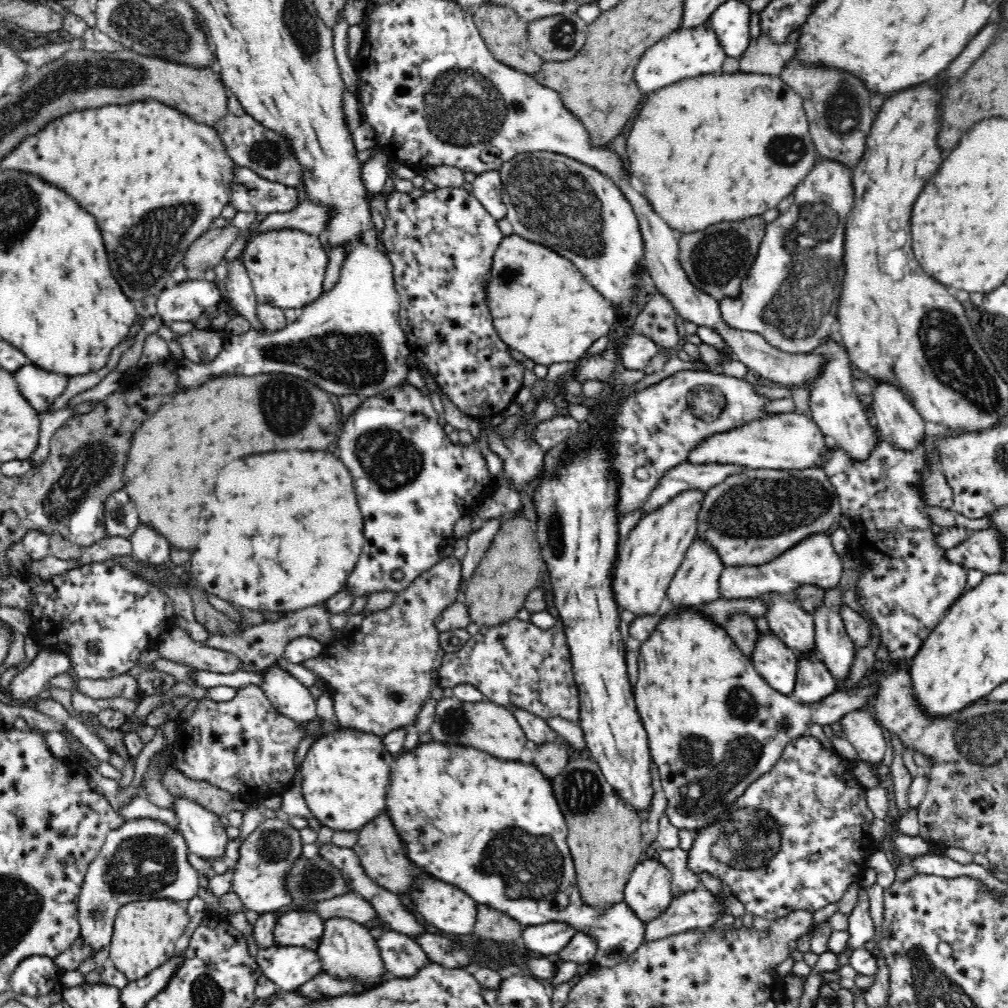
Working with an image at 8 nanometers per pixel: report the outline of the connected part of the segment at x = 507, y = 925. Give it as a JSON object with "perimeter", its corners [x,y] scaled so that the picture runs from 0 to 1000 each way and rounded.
{"perimeter":[[[483,898],[474,899],[469,927],[477,930],[478,933],[487,932],[496,936],[516,937],[520,923],[520,920],[502,906],[484,901]]]}

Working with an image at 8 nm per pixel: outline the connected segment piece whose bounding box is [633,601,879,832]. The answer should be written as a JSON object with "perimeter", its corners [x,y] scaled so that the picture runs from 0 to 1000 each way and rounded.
{"perimeter":[[[662,596],[658,600],[657,604],[651,607],[653,612],[653,620],[649,621],[647,629],[635,639],[633,651],[633,675],[629,681],[628,688],[630,690],[630,697],[632,698],[632,705],[636,710],[639,722],[644,732],[644,741],[646,751],[653,760],[654,772],[656,772],[657,788],[663,792],[662,803],[660,804],[660,815],[663,819],[673,821],[682,821],[683,823],[690,824],[700,817],[704,817],[706,813],[710,813],[714,808],[718,808],[722,804],[722,800],[740,784],[740,779],[743,776],[748,776],[750,772],[754,772],[756,768],[760,768],[762,764],[770,758],[770,754],[774,752],[776,744],[782,738],[786,736],[786,732],[790,730],[796,730],[801,727],[801,722],[804,718],[825,718],[832,716],[835,710],[839,710],[846,704],[857,702],[859,698],[865,698],[868,695],[871,684],[872,676],[867,668],[856,678],[845,681],[845,683],[831,682],[829,685],[823,688],[823,690],[812,694],[807,697],[792,697],[785,694],[779,688],[769,686],[752,668],[750,668],[749,662],[745,659],[744,653],[742,653],[727,636],[727,633],[710,617],[706,617],[699,608],[691,605],[688,601],[670,601],[664,599]]]}

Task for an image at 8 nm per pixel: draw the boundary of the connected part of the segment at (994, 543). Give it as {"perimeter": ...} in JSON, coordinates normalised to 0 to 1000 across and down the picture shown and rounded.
{"perimeter":[[[988,525],[962,527],[959,535],[942,546],[938,546],[938,554],[957,563],[967,563],[978,570],[992,567],[996,559],[997,542],[995,532]]]}

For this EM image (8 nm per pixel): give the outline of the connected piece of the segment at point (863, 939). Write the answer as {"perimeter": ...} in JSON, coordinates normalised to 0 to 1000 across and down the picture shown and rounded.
{"perimeter":[[[852,881],[851,897],[845,907],[842,908],[843,926],[842,936],[846,942],[857,940],[857,937],[862,935],[868,928],[869,919],[863,908],[863,895],[861,881]]]}

